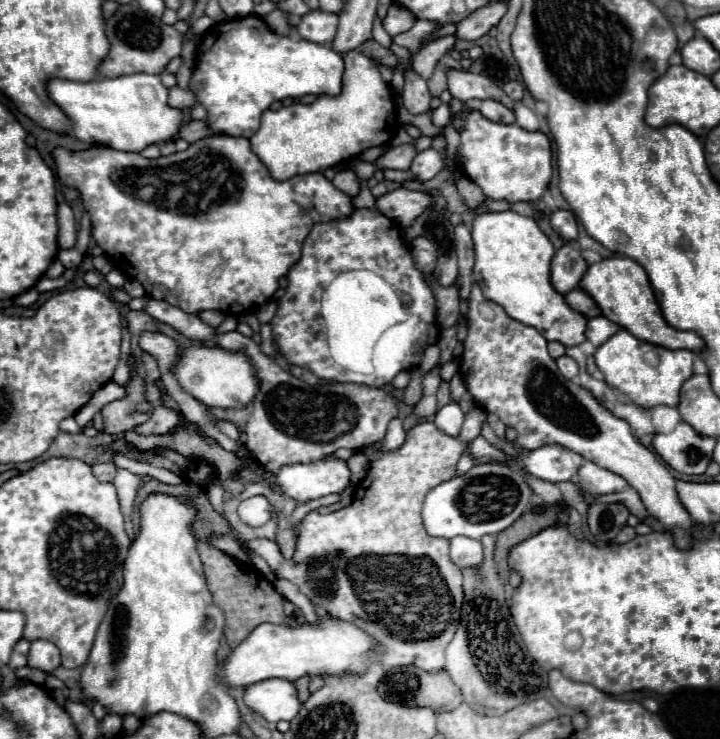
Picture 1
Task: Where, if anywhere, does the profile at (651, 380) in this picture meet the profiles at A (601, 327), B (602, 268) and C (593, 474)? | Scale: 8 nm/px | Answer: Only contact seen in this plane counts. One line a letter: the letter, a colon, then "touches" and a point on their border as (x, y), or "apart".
A: touches (608, 338)
B: touches (658, 345)
C: apart

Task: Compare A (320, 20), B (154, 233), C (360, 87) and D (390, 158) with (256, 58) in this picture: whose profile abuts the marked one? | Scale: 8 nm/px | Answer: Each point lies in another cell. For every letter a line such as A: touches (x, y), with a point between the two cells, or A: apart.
A: touches (312, 41)
B: touches (231, 135)
C: touches (342, 84)
D: apart

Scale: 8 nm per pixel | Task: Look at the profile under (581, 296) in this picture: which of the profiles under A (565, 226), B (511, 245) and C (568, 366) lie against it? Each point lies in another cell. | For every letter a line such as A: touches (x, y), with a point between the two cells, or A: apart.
A: apart
B: touches (574, 308)
C: apart

